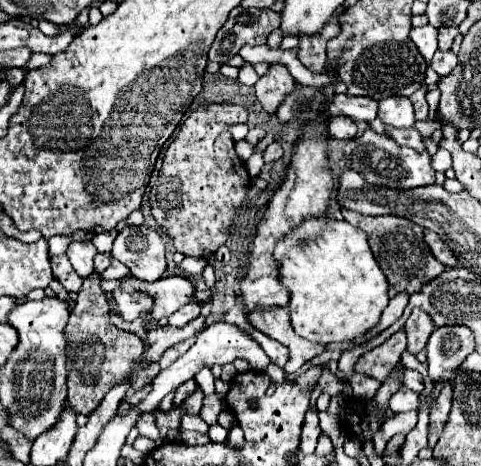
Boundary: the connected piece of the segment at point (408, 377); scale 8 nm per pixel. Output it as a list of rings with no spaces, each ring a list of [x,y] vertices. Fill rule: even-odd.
[[[407,369],[407,371],[405,371],[403,385],[405,385],[405,387],[409,387],[409,389],[413,389],[415,393],[421,393],[421,391],[423,391],[423,377],[421,377],[417,371]]]

